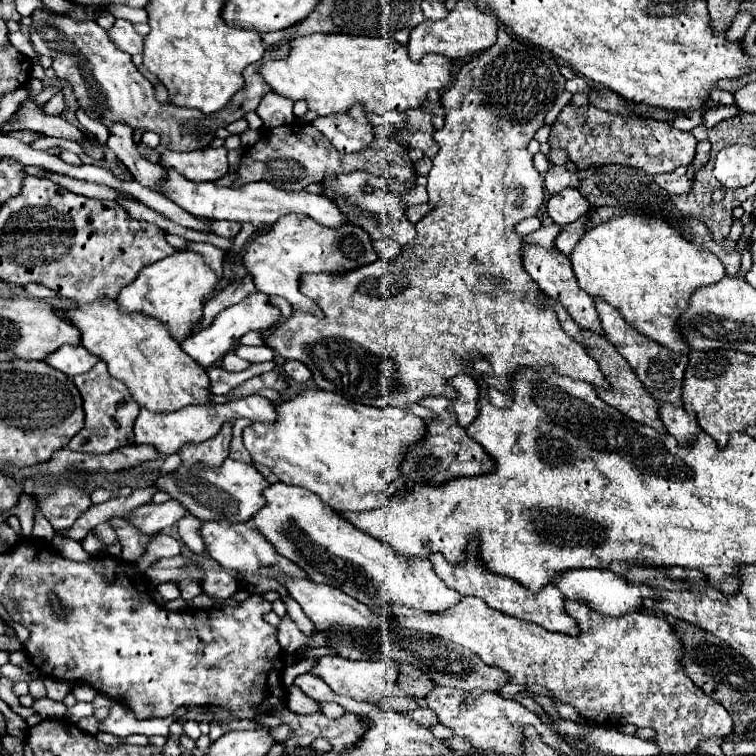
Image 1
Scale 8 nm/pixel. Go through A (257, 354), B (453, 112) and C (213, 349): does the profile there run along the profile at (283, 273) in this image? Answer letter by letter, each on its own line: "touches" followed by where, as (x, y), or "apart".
A: apart
B: touches (324, 273)
C: touches (262, 292)

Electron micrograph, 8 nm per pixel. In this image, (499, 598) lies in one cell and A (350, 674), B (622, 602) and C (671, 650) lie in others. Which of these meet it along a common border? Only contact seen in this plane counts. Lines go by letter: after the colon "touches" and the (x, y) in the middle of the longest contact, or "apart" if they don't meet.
A: apart
B: touches (559, 590)
C: touches (530, 621)

